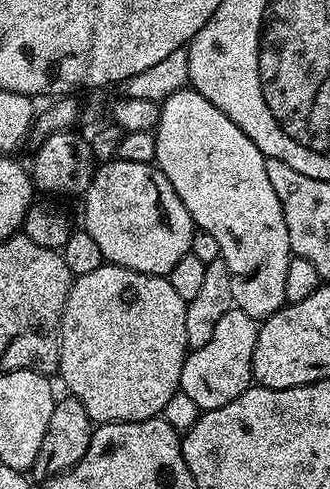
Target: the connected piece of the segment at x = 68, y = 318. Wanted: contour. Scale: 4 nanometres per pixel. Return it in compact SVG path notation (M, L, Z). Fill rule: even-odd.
M105 265L94 269L94 273L86 273L73 278L72 288L66 297L66 309L62 313L60 322L60 369L59 378L64 378L68 386L67 394L81 403L93 424L102 423L137 423L143 419L157 418L163 412L165 405L180 390L182 365L190 350L186 337L186 309L188 304L185 299L178 297L174 285L163 275L147 275L138 273L134 269Z

